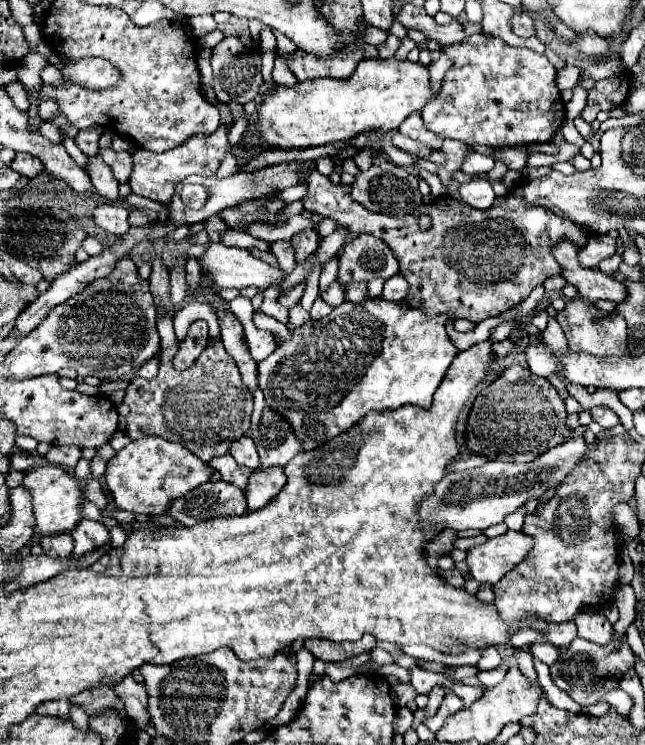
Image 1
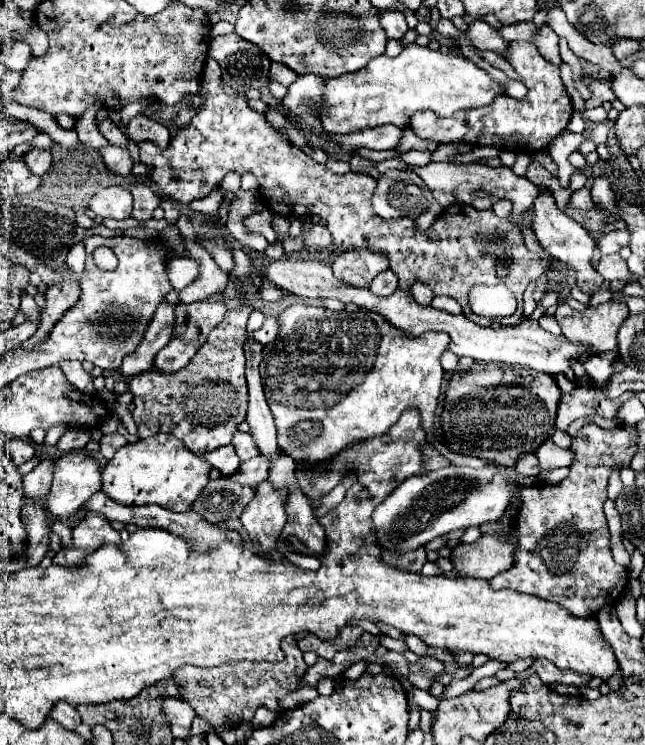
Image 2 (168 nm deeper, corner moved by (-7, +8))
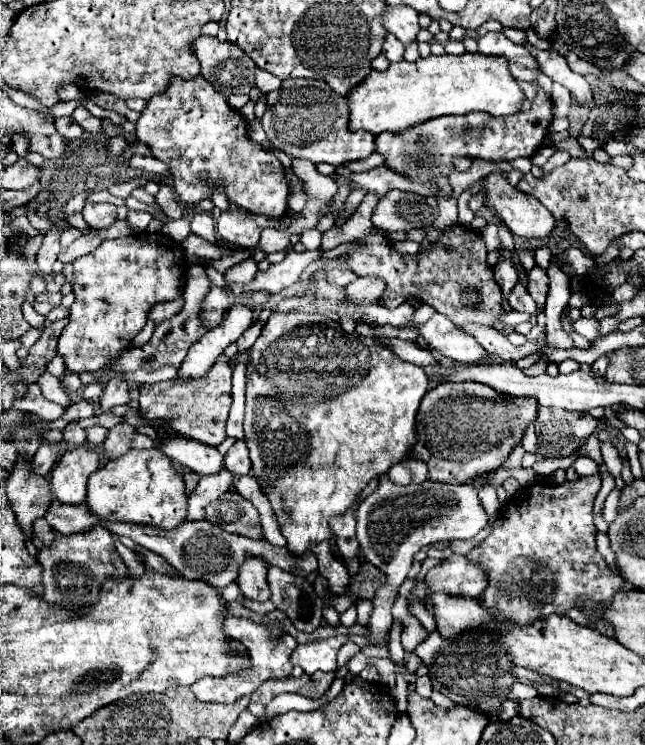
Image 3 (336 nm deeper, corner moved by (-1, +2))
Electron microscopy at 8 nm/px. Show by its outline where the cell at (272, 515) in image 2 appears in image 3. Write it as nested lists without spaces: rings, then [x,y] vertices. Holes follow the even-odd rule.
[[[250,558],[240,566],[240,574],[238,574],[236,584],[238,584],[244,598],[256,600],[256,602],[266,602],[270,598],[266,570],[268,570],[268,564],[258,558]]]

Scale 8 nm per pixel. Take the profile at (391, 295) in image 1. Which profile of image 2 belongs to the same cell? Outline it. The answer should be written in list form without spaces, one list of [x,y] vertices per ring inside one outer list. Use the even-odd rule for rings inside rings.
[[[386,270],[372,280],[370,288],[372,288],[372,292],[376,292],[376,296],[390,296],[398,288],[398,278],[390,270]]]

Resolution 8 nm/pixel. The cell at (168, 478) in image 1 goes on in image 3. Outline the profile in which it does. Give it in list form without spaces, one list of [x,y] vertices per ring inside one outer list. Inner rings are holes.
[[[158,448],[130,450],[122,458],[106,462],[88,478],[86,506],[96,518],[106,522],[128,522],[172,530],[184,522],[186,500],[184,480],[176,474],[170,458]]]

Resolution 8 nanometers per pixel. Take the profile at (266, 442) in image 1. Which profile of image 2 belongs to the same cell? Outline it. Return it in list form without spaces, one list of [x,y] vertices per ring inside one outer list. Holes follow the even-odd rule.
[[[264,456],[242,462],[240,470],[234,476],[230,476],[230,480],[236,480],[238,484],[246,484],[252,488],[266,478],[268,478],[268,460],[264,460]]]

